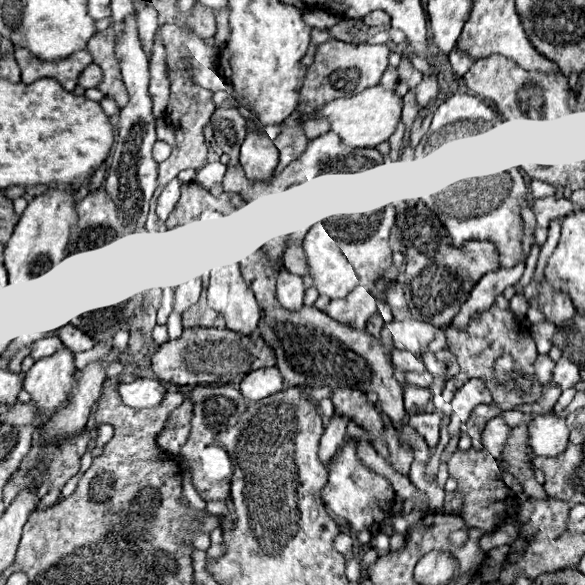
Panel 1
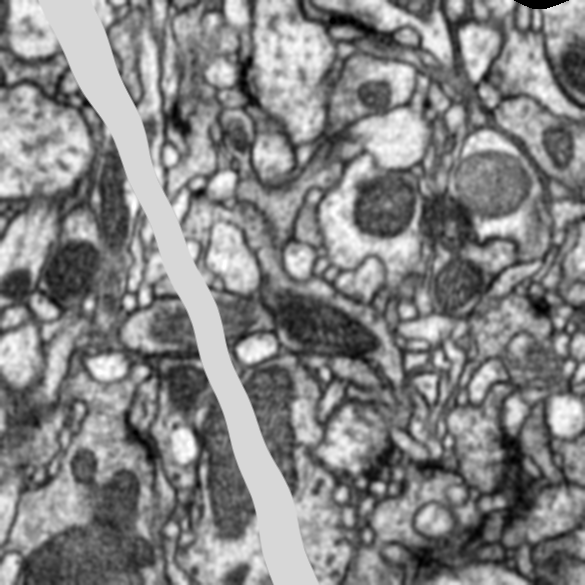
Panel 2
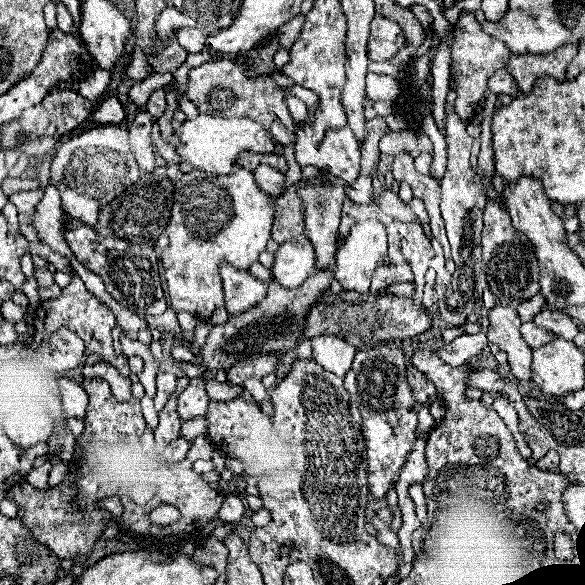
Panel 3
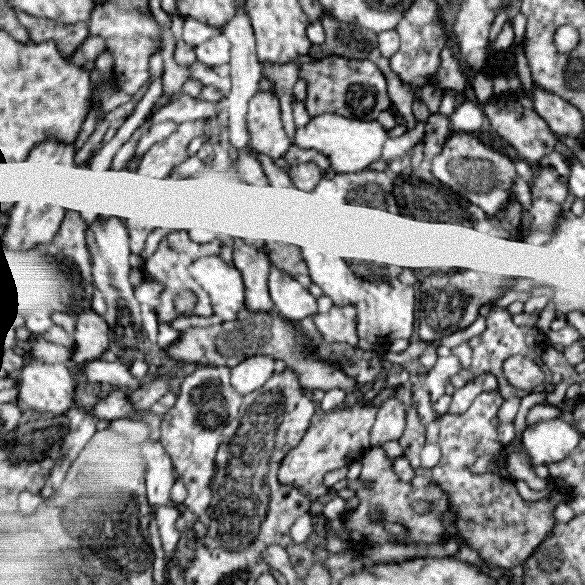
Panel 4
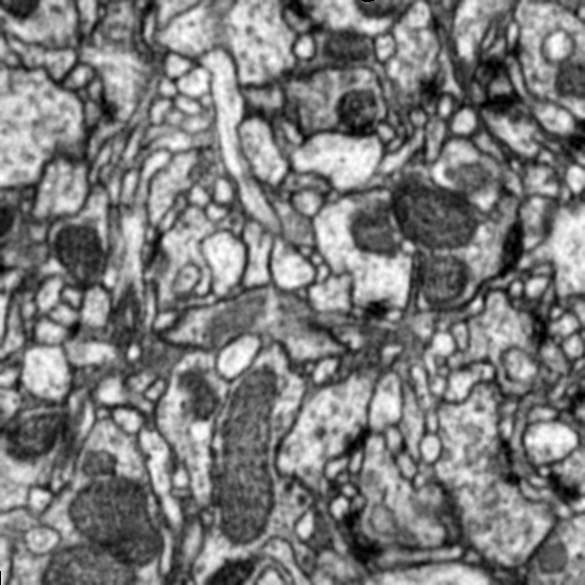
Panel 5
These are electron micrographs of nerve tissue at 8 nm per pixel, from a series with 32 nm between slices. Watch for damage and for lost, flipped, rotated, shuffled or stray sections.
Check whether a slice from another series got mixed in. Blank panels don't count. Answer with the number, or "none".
none

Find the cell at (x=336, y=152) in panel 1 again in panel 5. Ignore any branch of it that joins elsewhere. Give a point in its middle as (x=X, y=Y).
(x=358, y=235)

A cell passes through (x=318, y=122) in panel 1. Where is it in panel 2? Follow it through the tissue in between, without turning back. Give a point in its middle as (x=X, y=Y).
(x=350, y=149)

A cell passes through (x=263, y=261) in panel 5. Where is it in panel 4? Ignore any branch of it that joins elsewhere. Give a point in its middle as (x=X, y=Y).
(x=253, y=263)

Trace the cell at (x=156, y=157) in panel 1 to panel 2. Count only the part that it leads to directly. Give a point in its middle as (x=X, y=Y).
(x=171, y=157)

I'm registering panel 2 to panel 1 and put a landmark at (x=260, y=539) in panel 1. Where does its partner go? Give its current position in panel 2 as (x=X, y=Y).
(x=222, y=521)

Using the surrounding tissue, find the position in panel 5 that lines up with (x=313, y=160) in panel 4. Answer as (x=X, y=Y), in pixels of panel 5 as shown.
(x=314, y=183)

